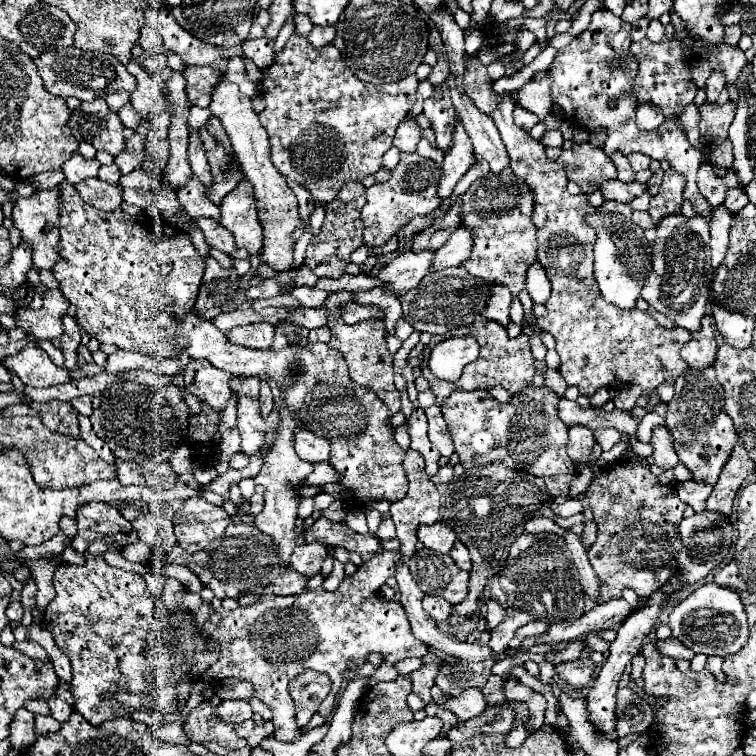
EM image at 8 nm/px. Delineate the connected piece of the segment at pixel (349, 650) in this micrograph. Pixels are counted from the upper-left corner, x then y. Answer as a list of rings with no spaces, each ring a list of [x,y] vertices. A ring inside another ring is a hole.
[[[382,550],[362,562],[358,570],[346,576],[332,592],[324,588],[304,588],[296,596],[260,596],[248,608],[218,608],[203,624],[202,631],[220,646],[220,660],[196,676],[198,682],[206,682],[206,678],[240,678],[252,682],[256,696],[274,712],[274,738],[286,742],[298,740],[302,730],[296,726],[294,702],[288,694],[290,678],[304,670],[328,674],[332,692],[320,704],[318,712],[330,718],[336,708],[336,694],[342,688],[342,672],[348,670],[348,664],[362,666],[372,652],[380,652],[390,664],[410,656],[424,658],[428,654],[428,646],[412,636],[402,604],[386,600],[380,594],[380,586],[396,574],[396,560],[400,560],[400,552]]]

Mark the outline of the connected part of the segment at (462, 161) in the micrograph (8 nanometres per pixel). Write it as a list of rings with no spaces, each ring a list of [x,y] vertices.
[[[456,124],[456,134],[454,134],[454,146],[450,150],[450,154],[446,154],[444,158],[444,166],[442,166],[442,178],[438,184],[438,196],[444,200],[452,194],[456,182],[468,172],[468,168],[472,166],[472,144],[468,140],[468,134],[464,132],[462,124]]]

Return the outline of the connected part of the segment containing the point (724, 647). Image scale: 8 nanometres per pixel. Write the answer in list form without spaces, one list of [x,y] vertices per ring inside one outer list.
[[[714,582],[700,586],[678,606],[674,606],[668,618],[668,624],[672,628],[672,636],[684,642],[694,654],[730,656],[732,652],[738,652],[740,648],[744,648],[744,644],[748,642],[746,610],[738,592],[726,586],[718,586]]]

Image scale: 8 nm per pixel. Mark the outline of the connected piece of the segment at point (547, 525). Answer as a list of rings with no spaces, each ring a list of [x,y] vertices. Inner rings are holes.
[[[534,518],[526,524],[526,532],[552,532],[552,534],[558,534],[558,536],[564,536],[564,529],[560,528],[558,524],[554,524],[552,520],[548,518]]]

